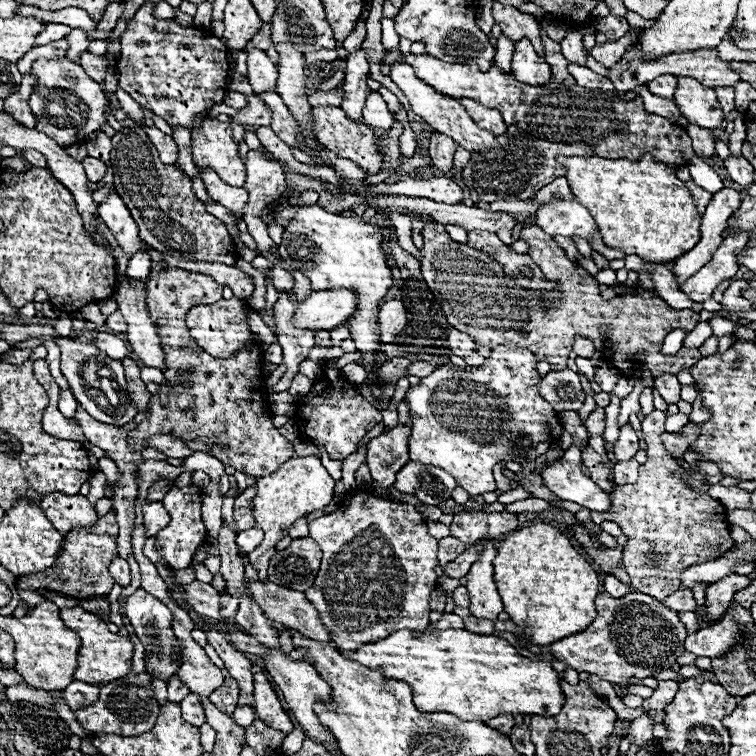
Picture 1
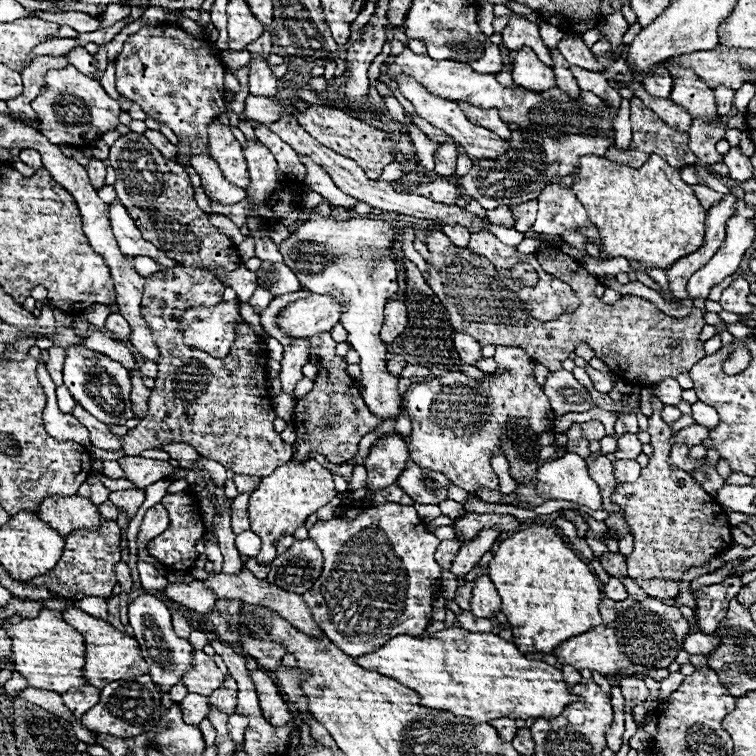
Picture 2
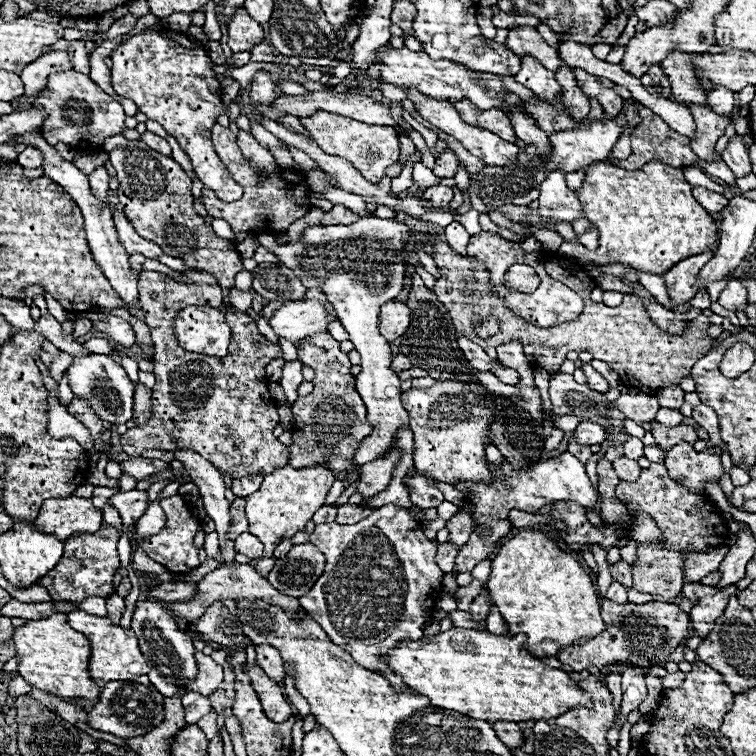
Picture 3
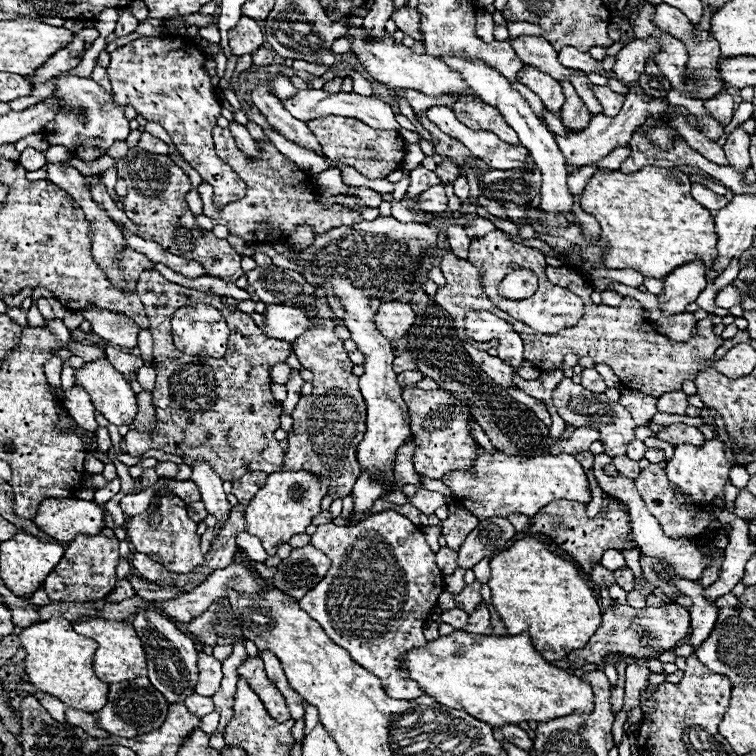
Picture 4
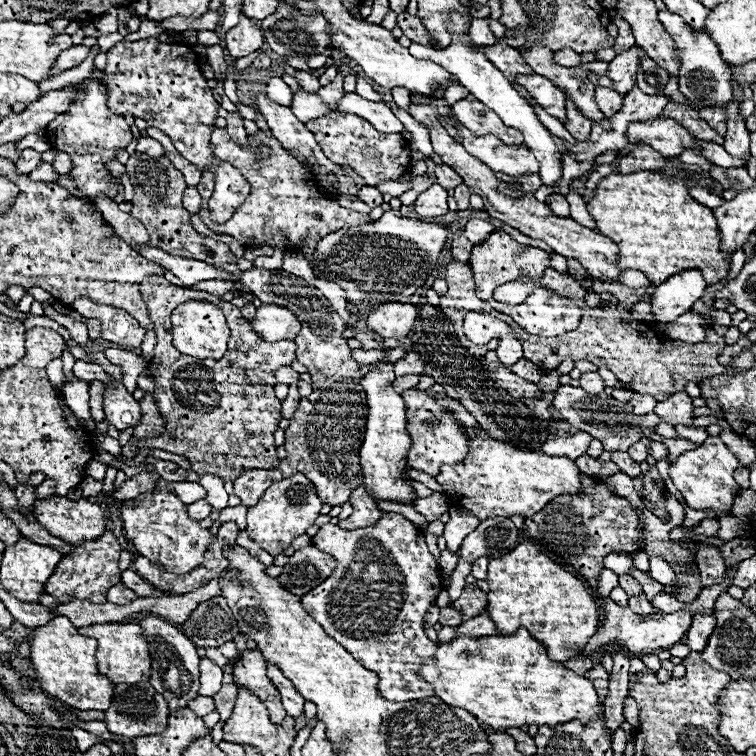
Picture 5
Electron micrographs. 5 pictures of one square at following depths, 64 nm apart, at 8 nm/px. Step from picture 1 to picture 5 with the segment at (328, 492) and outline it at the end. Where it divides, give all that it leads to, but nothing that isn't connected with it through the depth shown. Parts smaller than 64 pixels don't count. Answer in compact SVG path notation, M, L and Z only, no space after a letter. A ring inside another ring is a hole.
M304 474L288 476L280 482L274 482L258 500L256 506L248 508L248 536L268 554L278 556L282 554L298 536L306 534L306 530L316 522L320 516L322 500L318 498L314 484Z

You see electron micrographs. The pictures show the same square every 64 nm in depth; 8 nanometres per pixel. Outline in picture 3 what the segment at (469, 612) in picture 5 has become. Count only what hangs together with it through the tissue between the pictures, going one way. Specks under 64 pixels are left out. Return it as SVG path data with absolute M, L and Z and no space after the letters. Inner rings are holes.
M472 580L468 586L460 586L454 594L454 600L458 602L458 608L464 608L468 612L470 604L474 602L474 598L480 590L482 590L482 582L478 582L478 580Z

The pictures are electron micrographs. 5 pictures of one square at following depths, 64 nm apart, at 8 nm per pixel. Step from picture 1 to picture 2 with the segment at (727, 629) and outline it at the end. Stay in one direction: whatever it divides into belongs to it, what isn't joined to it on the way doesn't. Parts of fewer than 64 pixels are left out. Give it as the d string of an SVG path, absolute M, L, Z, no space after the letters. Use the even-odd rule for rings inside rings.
M692 632L686 636L684 640L684 650L688 650L690 654L708 654L712 652L712 648L716 648L716 638L714 634L702 634L702 632Z

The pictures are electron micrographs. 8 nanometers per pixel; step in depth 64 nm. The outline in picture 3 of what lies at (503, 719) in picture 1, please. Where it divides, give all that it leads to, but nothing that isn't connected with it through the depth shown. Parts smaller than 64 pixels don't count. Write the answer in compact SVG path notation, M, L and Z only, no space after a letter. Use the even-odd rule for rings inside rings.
M496 722L492 724L492 728L508 748L516 748L524 744L524 734L516 722Z

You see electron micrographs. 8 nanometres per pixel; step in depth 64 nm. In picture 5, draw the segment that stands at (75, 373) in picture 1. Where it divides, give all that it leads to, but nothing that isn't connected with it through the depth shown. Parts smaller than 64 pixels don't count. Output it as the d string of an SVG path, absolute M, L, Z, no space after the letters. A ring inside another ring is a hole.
M110 378L110 384L106 384L104 392L104 412L112 426L118 430L126 430L128 426L140 424L140 404L126 392L124 384L120 380Z

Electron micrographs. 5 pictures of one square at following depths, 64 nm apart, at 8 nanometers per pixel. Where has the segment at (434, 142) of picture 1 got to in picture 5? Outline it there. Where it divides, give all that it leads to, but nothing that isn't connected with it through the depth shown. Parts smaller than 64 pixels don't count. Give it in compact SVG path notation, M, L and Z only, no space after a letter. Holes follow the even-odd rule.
M446 164L436 166L436 178L438 178L436 182L438 182L442 188L446 188L446 190L454 190L456 186L462 184L460 176L456 176L456 172L452 172L452 168L448 168Z

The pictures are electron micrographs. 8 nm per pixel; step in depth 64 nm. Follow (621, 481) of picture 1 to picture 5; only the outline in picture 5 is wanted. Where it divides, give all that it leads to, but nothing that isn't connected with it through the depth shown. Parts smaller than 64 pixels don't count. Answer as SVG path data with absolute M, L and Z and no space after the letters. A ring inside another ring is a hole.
M612 452L612 462L620 468L620 472L628 474L630 478L640 476L640 466L638 466L638 462L634 462L634 460L630 458L628 452Z

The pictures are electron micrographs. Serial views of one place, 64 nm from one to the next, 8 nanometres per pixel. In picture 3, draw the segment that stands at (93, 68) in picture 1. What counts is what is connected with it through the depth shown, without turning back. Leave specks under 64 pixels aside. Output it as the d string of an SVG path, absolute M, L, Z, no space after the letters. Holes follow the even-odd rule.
M82 40L70 42L70 46L68 46L68 56L70 56L70 60L74 62L74 70L84 72L84 74L90 74L88 52L84 50L84 42L82 42Z

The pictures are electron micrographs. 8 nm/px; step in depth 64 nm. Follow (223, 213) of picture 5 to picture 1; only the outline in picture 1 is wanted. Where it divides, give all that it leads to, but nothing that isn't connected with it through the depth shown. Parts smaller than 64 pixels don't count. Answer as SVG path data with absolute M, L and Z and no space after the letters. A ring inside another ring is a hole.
M130 22L128 28L122 32L122 52L116 60L116 72L118 72L118 86L128 92L144 110L154 112L156 116L164 118L170 126L182 126L182 128L200 128L204 114L222 104L224 94L228 90L228 60L226 60L226 46L216 36L184 36L184 34L170 34L160 32L160 36L150 36L150 26L142 22ZM198 168L198 170L200 170L200 178L204 180L206 192L214 202L218 202L218 204L222 204L234 212L240 212L240 214L244 212L244 206L248 202L248 192L244 188L236 188L236 186L226 184L210 168Z

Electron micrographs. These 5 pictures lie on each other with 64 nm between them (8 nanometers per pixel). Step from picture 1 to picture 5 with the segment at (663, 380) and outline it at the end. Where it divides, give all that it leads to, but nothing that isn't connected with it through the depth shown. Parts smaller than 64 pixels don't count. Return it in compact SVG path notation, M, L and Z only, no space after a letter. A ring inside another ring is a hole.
M676 392L668 400L658 402L654 408L654 414L658 414L662 422L670 426L678 426L678 424L692 426L692 420L696 418L692 398L686 392Z

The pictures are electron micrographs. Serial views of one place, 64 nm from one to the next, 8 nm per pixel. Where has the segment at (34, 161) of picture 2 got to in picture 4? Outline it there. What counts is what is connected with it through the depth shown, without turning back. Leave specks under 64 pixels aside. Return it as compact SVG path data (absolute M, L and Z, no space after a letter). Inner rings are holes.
M26 148L20 156L18 163L24 168L24 170L38 170L46 164L46 158L42 152L34 150L34 148Z

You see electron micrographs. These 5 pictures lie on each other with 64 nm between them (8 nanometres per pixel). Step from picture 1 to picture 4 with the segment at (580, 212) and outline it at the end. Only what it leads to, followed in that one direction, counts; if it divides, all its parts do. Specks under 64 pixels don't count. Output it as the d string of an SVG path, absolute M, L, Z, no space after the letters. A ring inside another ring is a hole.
M438 56L440 60L444 60L452 70L462 74L462 80L474 90L474 94L488 106L494 106L502 118L518 132L520 136L520 144L526 146L536 162L536 166L542 172L542 204L540 208L544 212L552 212L552 214L562 214L562 212L570 212L572 210L572 202L574 196L568 192L566 188L566 168L564 168L564 156L552 136L552 132L542 124L542 120L532 112L532 108L528 106L528 102L520 96L520 92L516 92L510 84L510 80L506 80L500 72L496 72L494 68L488 68L488 64L484 64L482 60L476 58L464 58L464 56Z

